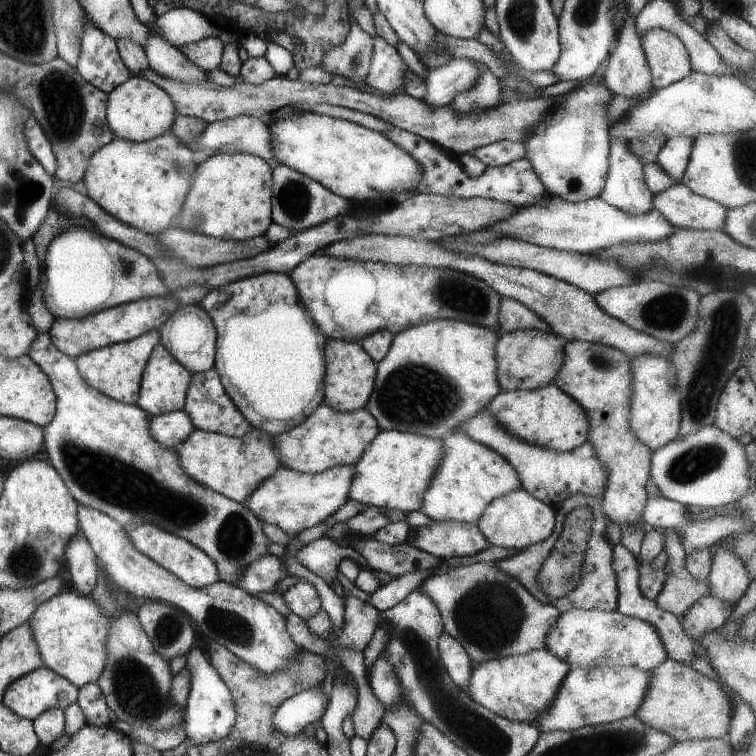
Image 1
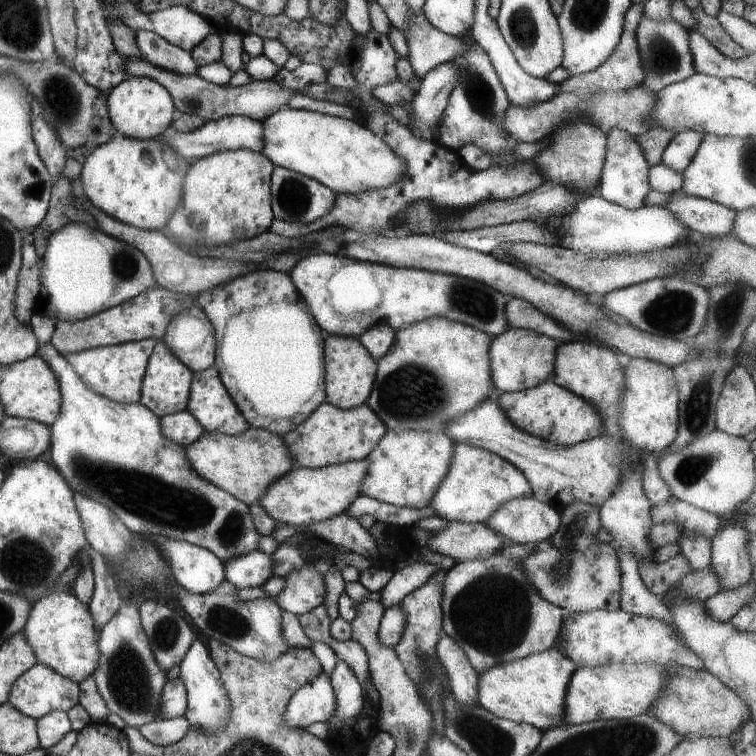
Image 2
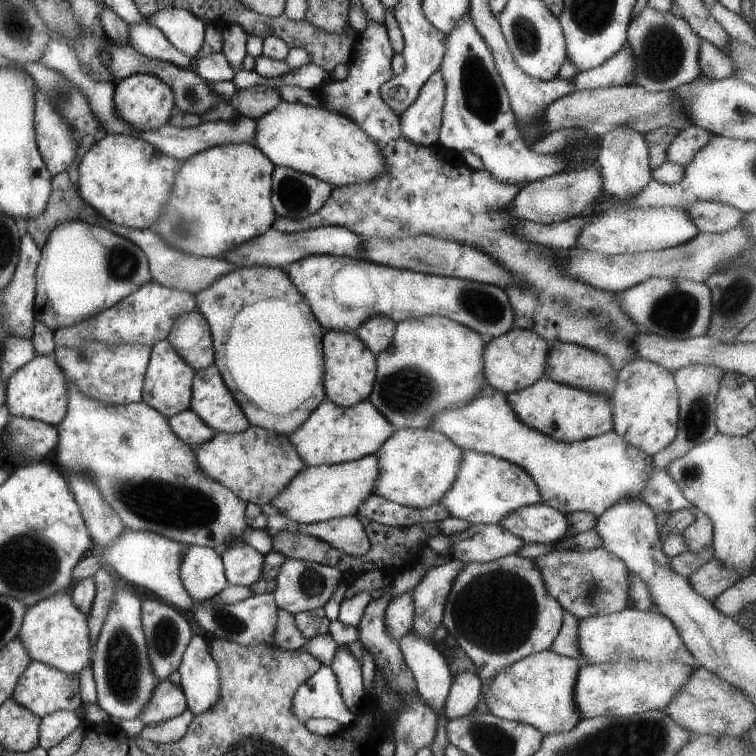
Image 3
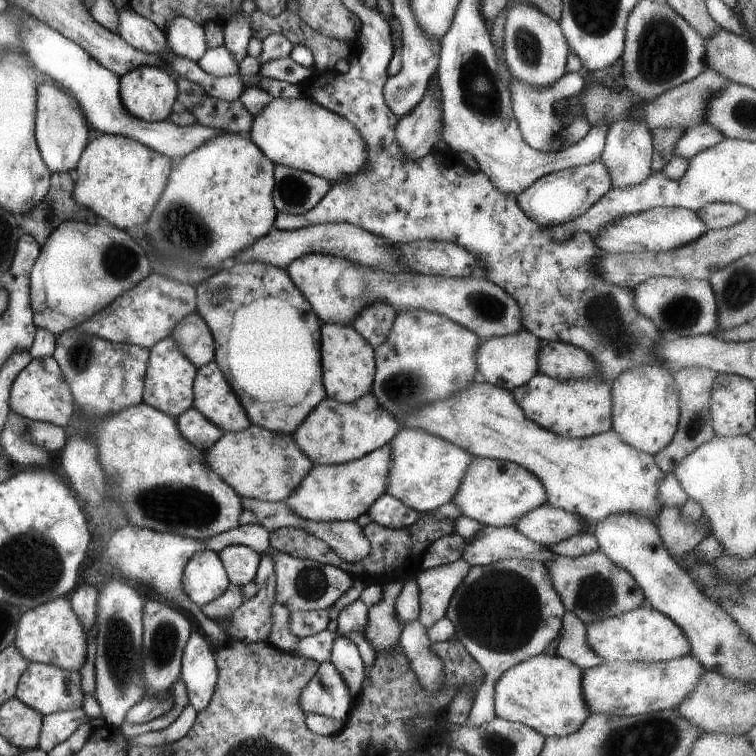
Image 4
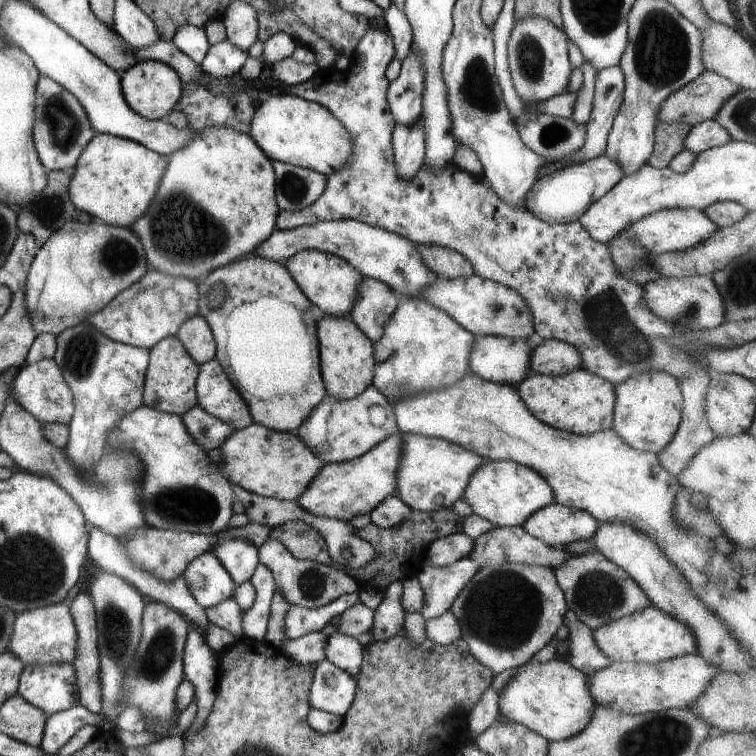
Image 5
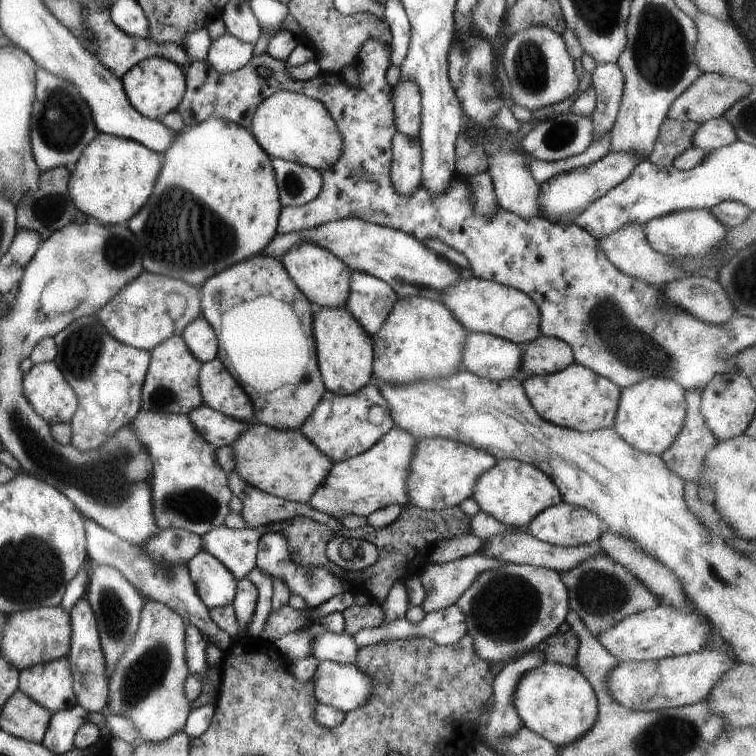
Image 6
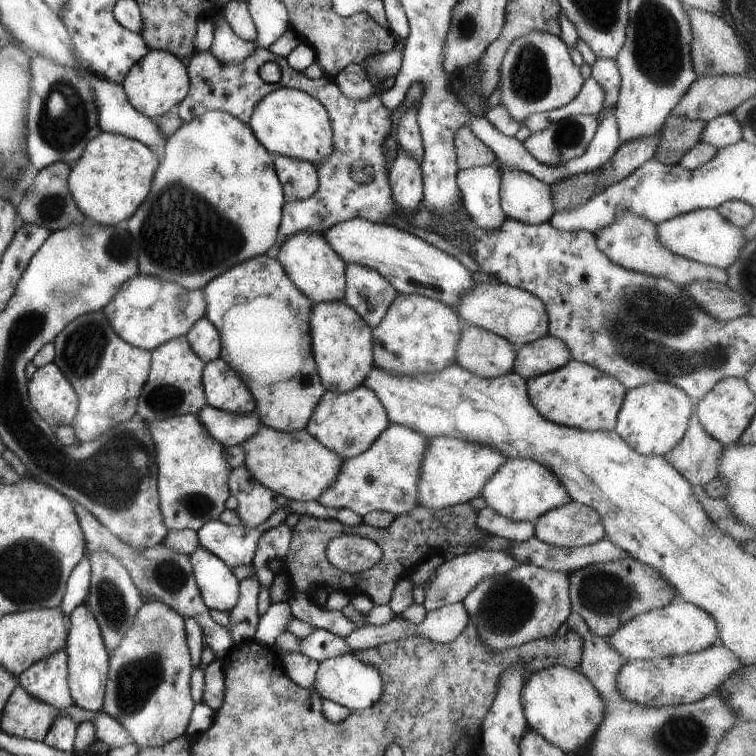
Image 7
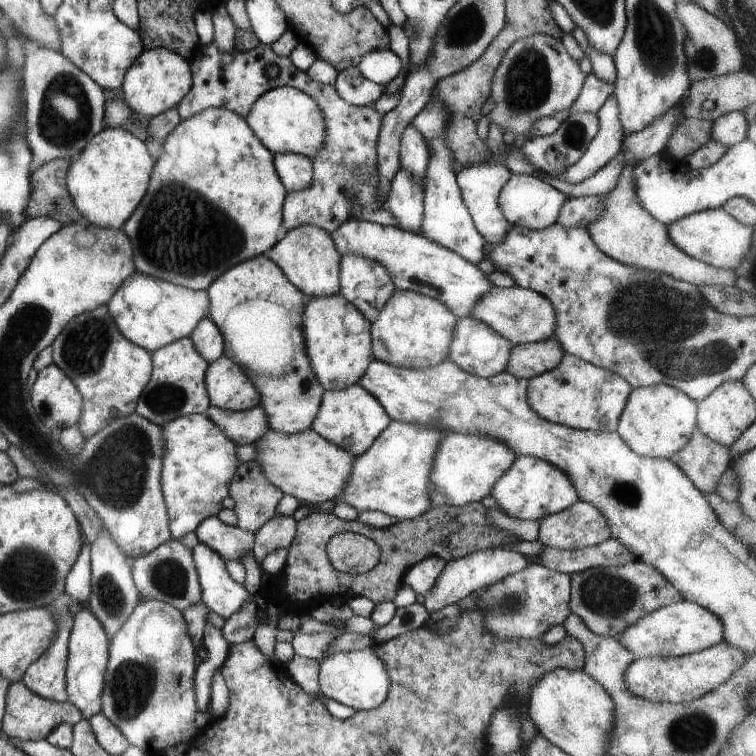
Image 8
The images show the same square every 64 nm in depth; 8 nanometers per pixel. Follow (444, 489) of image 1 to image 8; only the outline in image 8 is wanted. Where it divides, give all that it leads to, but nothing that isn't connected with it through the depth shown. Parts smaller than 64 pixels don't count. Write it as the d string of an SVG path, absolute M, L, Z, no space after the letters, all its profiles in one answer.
M516 456L505 474L501 474L493 482L493 488L487 492L487 496L499 504L507 517L520 521L539 521L544 516L565 510L565 507L578 501L573 484L569 482L569 478L565 478L561 470L545 460L530 456Z

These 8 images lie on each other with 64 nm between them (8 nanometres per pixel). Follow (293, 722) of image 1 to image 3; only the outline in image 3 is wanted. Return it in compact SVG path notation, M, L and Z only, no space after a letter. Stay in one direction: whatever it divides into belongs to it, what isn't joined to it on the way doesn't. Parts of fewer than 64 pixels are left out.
M323 665L297 687L291 700L291 712L301 722L309 718L328 718L342 724L343 728L351 726L355 720L355 715L345 710L333 670Z

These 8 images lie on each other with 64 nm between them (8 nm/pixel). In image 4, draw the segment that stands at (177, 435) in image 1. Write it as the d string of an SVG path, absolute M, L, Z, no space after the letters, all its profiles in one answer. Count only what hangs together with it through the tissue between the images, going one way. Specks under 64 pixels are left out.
M193 407L175 417L175 424L181 436L202 452L208 450L224 433L219 426L213 426L213 422L203 418Z

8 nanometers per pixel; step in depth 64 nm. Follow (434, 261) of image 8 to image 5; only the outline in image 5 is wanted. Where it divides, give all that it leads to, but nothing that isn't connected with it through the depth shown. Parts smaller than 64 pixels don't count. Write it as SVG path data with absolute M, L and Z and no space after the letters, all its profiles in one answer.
M354 220L321 221L285 231L275 229L269 234L269 238L265 238L253 252L249 252L249 255L284 265L285 261L299 250L318 250L338 256L348 262L361 276L374 278L390 286L400 298L417 296L421 294L421 290L425 290L425 286L433 284L440 278L423 264L413 242L397 234L389 234L387 230L371 228Z

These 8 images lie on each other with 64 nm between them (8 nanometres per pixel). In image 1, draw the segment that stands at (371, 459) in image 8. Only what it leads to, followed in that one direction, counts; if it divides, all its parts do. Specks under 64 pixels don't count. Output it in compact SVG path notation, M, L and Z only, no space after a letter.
M353 465L333 466L317 474L295 472L280 466L257 484L257 488L243 502L243 506L246 506L245 510L249 510L259 522L277 526L283 532L294 535L319 524L329 514L333 514L348 499L347 488L351 480Z

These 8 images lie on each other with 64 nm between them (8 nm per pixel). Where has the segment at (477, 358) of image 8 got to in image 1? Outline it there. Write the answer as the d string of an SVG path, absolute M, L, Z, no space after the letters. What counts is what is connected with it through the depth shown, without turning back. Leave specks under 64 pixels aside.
M523 329L501 334L493 348L500 391L537 390L552 383L563 362L565 343L562 336L539 330Z

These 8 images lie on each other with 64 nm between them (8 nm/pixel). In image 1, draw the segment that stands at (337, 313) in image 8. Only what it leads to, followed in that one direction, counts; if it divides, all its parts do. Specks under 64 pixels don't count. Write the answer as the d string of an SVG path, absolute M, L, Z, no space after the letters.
M326 338L324 362L324 396L321 403L332 410L345 413L365 407L373 391L376 362L371 360L360 343Z

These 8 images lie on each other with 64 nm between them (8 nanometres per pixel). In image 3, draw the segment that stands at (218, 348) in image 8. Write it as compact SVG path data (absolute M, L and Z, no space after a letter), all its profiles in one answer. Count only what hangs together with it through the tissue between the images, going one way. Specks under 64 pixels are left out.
M197 310L181 314L171 325L167 342L194 371L214 361L211 331L205 318Z

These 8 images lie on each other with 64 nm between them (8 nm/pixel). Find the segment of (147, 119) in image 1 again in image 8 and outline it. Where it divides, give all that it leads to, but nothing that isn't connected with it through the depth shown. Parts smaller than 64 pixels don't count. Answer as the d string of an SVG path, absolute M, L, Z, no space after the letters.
M166 48L143 49L123 75L119 93L125 104L135 114L147 119L176 106L191 86L191 68L188 62Z

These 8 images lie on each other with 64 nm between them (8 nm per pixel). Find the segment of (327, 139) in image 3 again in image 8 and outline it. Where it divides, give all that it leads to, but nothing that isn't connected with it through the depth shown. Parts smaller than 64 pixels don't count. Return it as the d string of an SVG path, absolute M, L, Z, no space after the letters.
M281 85L260 94L245 119L259 142L272 153L293 153L313 158L325 142L326 123L321 108L307 93L290 86Z

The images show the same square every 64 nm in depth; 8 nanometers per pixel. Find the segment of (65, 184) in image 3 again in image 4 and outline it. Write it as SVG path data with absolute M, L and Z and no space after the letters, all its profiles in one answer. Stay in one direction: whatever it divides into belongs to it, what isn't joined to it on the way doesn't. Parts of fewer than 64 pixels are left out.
M67 171L50 173L47 194L44 194L41 202L37 202L27 214L22 214L21 230L23 230L24 234L33 237L39 247L45 242L51 231L55 230L61 222L81 220L89 225L99 222L97 216L91 210L80 207L73 200L73 194L71 194L73 192L73 183Z

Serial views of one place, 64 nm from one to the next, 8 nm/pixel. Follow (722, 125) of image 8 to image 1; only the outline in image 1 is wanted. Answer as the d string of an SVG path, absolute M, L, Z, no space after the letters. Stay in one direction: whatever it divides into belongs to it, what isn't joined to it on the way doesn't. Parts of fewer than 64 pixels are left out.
M678 136L665 140L665 144L655 154L655 164L659 164L671 178L680 180L693 146L693 137Z

